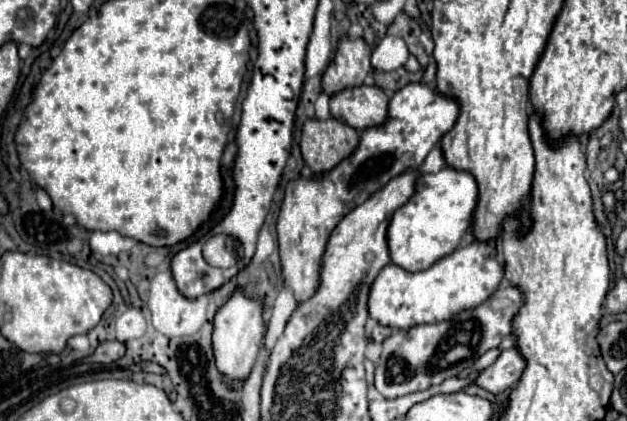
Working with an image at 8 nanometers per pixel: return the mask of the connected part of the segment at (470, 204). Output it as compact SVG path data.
M447 167L439 173L423 173L417 181L417 193L391 219L387 231L391 261L407 271L423 271L453 253L461 239L473 233L477 199L477 181L469 171Z

